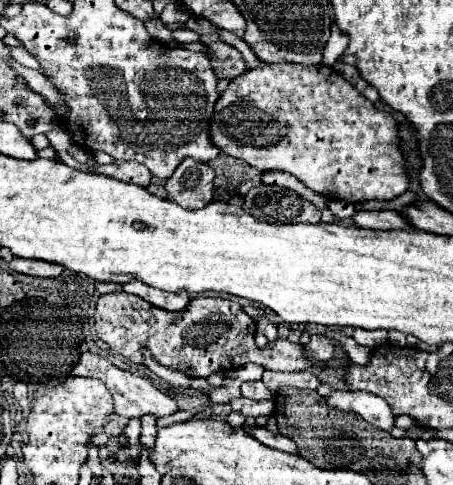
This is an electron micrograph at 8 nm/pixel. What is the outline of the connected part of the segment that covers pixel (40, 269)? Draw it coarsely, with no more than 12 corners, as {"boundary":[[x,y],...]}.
{"boundary":[[36,259],[10,261],[10,269],[32,277],[58,277],[60,265]]}

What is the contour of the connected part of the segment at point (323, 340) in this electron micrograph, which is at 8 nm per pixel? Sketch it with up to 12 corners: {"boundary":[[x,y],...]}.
{"boundary":[[312,335],[306,355],[312,363],[334,357],[334,345],[324,335]]}

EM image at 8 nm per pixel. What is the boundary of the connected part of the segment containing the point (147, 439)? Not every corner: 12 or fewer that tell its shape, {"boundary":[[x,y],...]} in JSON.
{"boundary":[[146,415],[142,421],[142,443],[150,445],[156,437],[156,417]]}

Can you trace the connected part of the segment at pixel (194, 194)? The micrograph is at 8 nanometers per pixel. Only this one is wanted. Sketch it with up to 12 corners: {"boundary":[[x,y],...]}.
{"boundary":[[188,157],[166,181],[186,209],[212,201],[214,171]]}

